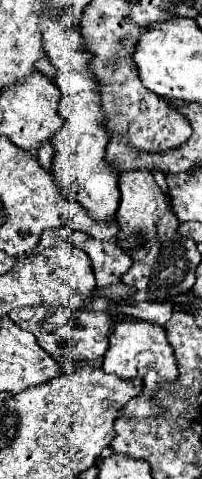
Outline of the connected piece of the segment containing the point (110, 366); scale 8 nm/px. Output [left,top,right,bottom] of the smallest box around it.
[103,320,177,416]

